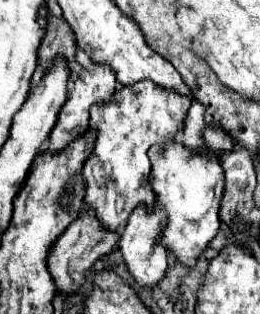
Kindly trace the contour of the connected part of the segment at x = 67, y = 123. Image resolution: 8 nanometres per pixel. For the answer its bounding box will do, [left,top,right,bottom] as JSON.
[49,64,117,154]

